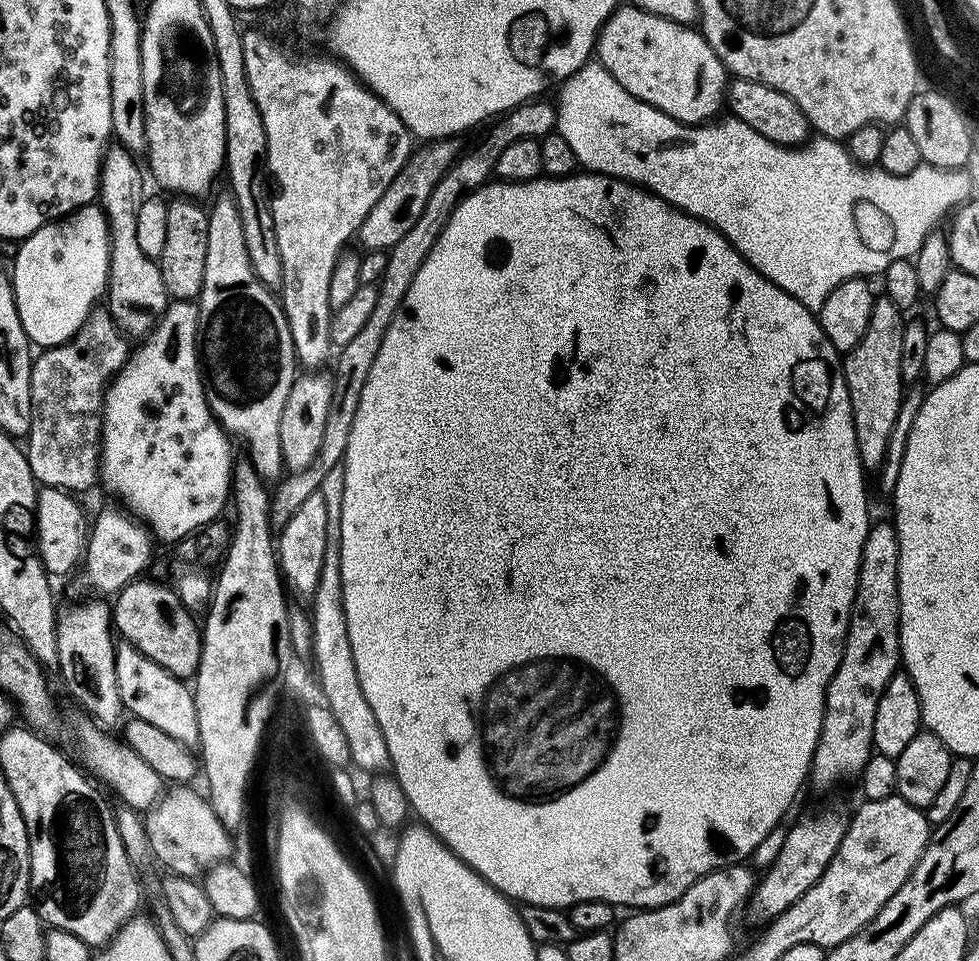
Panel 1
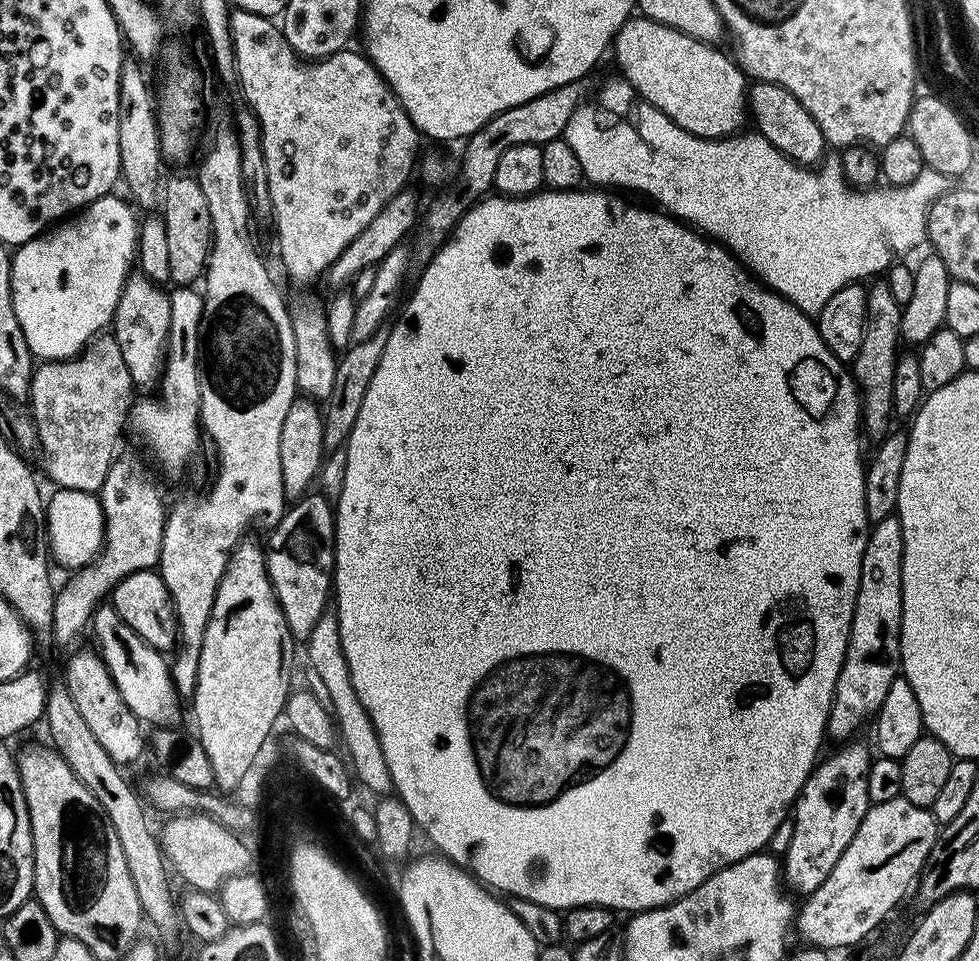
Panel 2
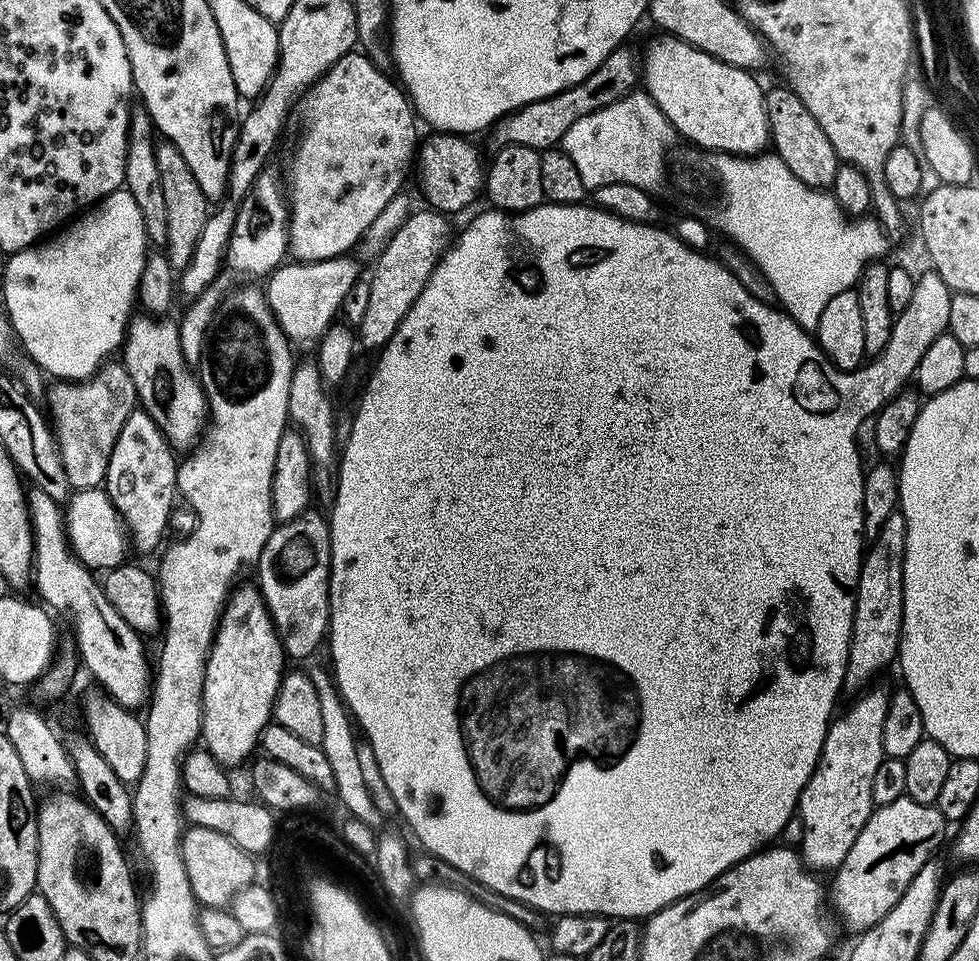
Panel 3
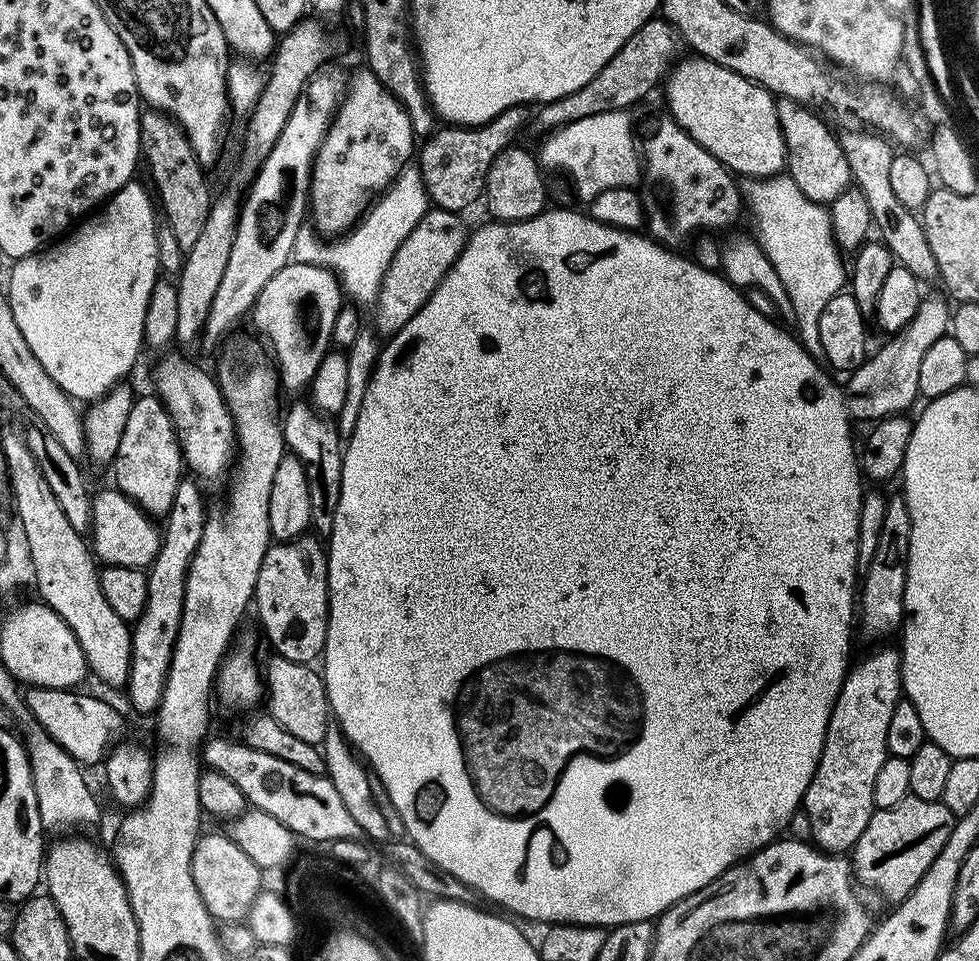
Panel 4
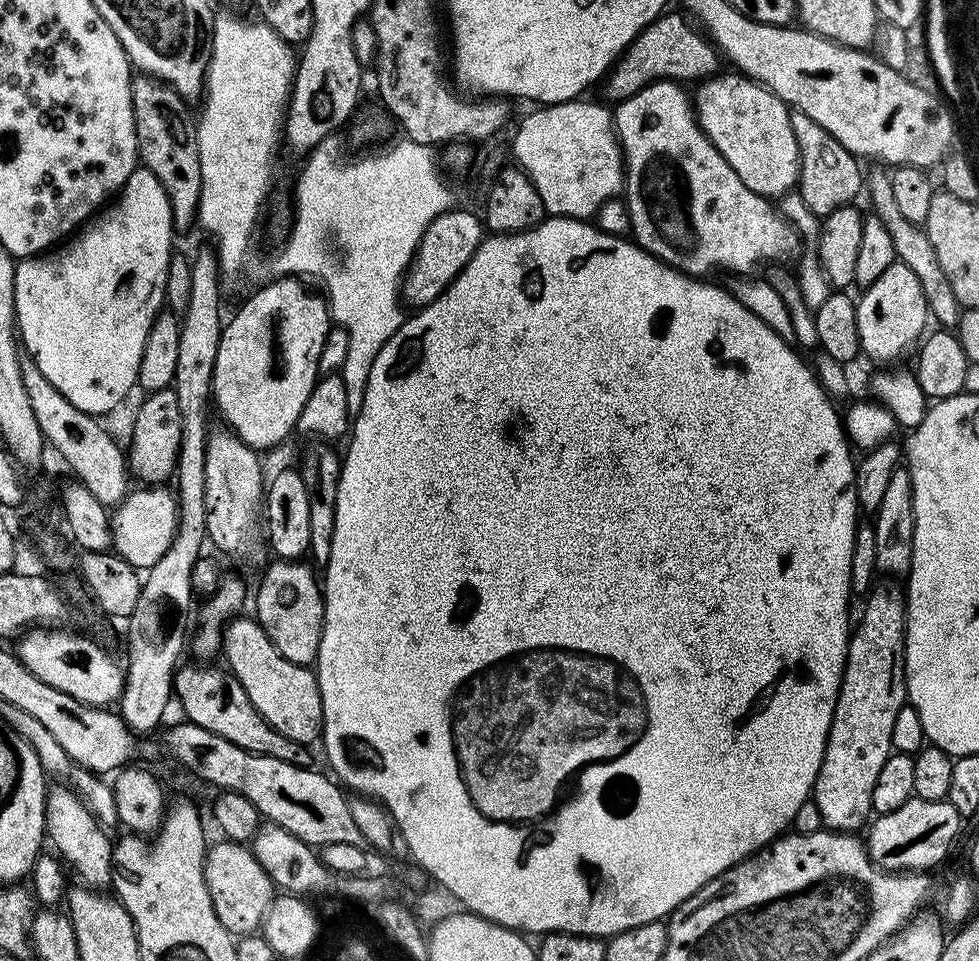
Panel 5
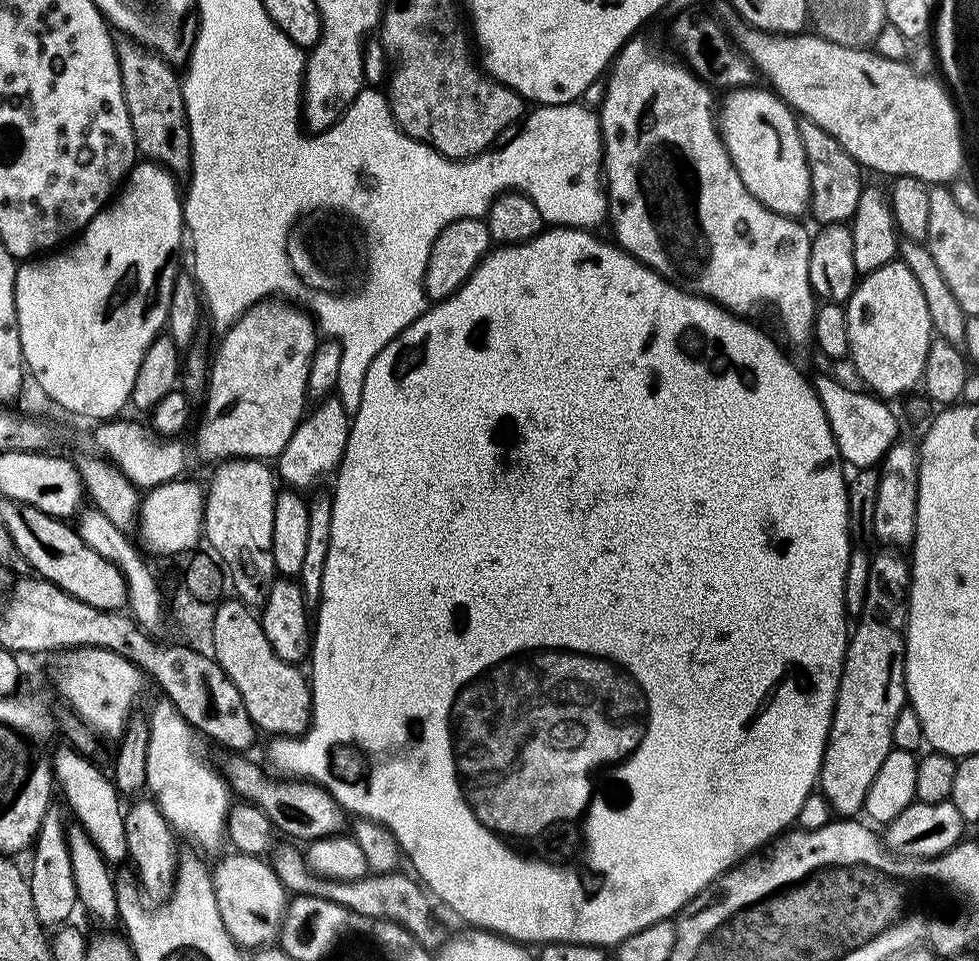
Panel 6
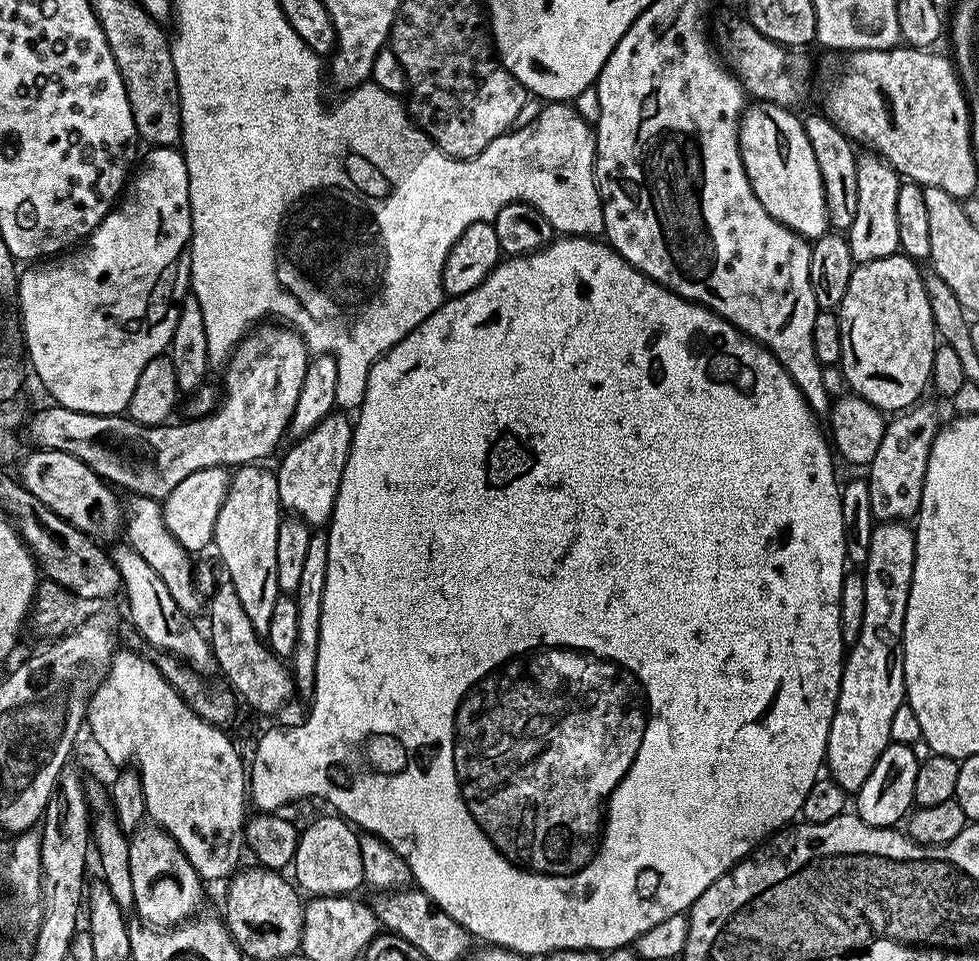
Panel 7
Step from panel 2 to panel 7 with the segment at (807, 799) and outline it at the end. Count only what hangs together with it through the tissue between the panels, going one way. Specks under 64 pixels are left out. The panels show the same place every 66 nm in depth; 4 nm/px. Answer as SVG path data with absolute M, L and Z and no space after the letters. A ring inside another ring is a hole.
M880 522L872 530L870 558L863 565L862 575L866 586L866 614L862 614L862 630L858 638L847 649L836 713L828 735L826 772L831 780L838 782L849 794L859 792L862 782L870 778L874 762L882 758L882 750L892 743L890 725L898 706L906 702L904 691L904 623L906 606L910 598L912 571L916 561L916 533L904 522Z

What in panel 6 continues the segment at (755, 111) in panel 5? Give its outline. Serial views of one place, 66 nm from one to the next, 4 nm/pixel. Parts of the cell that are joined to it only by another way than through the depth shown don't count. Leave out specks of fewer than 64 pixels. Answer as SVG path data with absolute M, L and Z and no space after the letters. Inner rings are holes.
M760 86L734 88L727 93L722 106L718 127L724 139L726 150L742 178L742 186L762 202L772 212L783 216L800 218L809 211L812 191L810 190L810 170L806 162L806 150L802 150L802 138L798 134L798 120L791 108L771 90L763 92Z

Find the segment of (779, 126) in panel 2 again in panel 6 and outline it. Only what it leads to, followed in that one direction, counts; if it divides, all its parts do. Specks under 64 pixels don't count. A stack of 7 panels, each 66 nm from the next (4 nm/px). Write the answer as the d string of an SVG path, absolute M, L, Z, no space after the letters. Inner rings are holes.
M801 119L798 134L802 138L802 150L806 150L806 162L810 170L810 216L820 226L851 221L852 215L858 210L858 198L866 187L865 181L860 181L860 165L850 158L850 154L846 154L846 150L842 150L842 146L838 146L838 138L834 138L834 134L826 134L822 126Z

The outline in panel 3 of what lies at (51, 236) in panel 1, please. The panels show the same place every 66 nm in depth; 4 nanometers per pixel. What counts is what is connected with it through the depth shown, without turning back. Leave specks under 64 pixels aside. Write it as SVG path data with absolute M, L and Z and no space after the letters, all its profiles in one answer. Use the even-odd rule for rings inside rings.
M123 186L117 192L111 192L110 195L104 197L99 204L87 209L83 214L77 215L67 227L57 231L51 238L37 242L30 248L24 248L21 252L11 253L5 259L8 261L4 264L4 304L2 304L2 308L8 313L8 320L12 324L15 339L18 341L19 347L21 344L25 348L21 349L26 353L29 361L38 365L49 377L61 380L87 380L89 376L100 371L105 361L111 357L108 356L111 352L119 353L121 351L128 331L128 321L134 315L132 303L133 306L137 303L140 279L142 278L144 263L148 261L149 255L150 241L144 229L142 210L138 210L138 202L134 202L134 194L130 194L128 189Z

